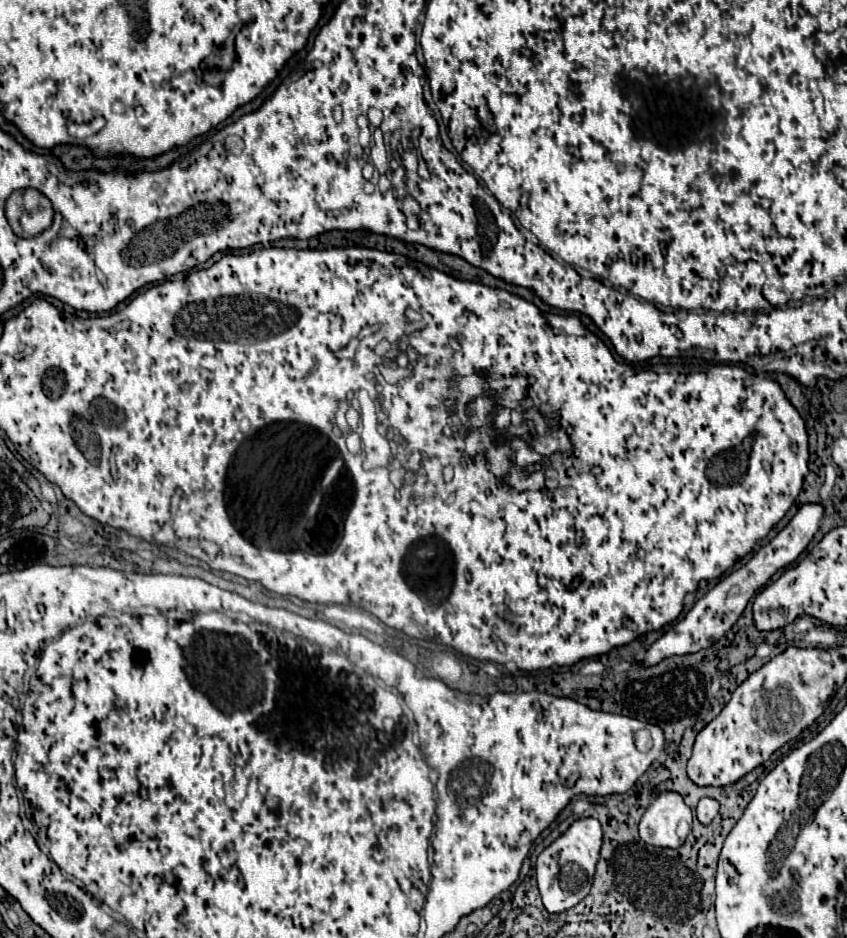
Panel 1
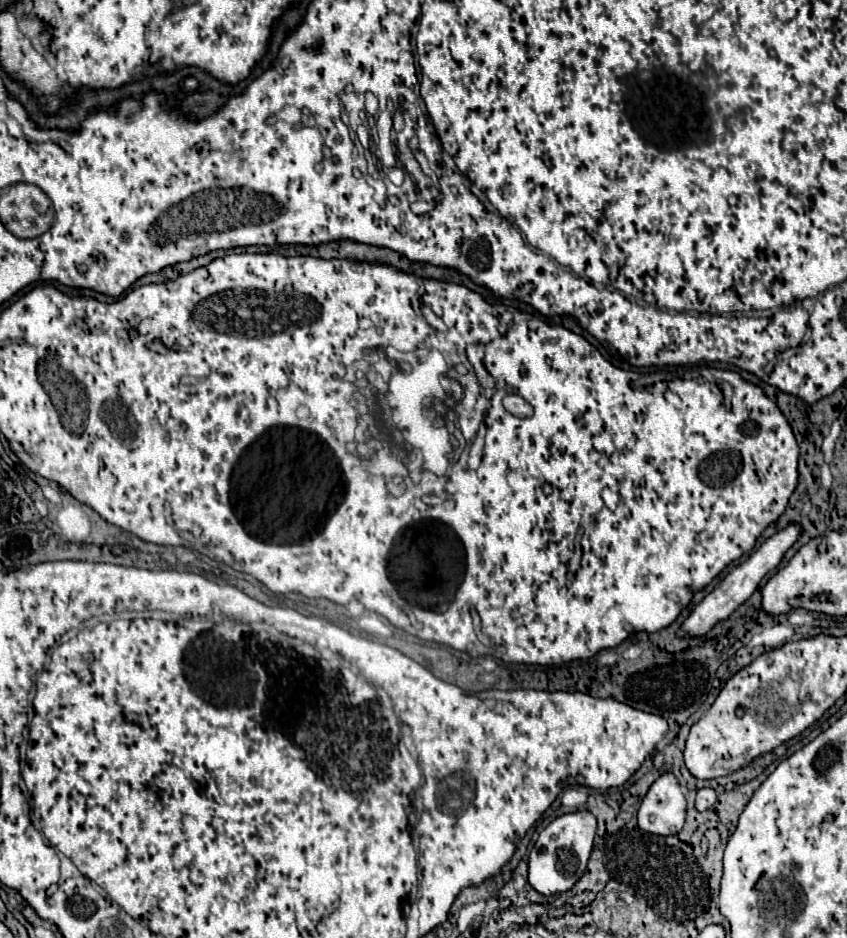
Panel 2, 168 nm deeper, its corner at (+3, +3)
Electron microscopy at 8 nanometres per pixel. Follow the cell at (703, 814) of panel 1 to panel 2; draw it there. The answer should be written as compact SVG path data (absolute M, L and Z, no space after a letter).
M700 789L696 795L696 809L698 811L706 811L716 803L716 791L714 789Z

